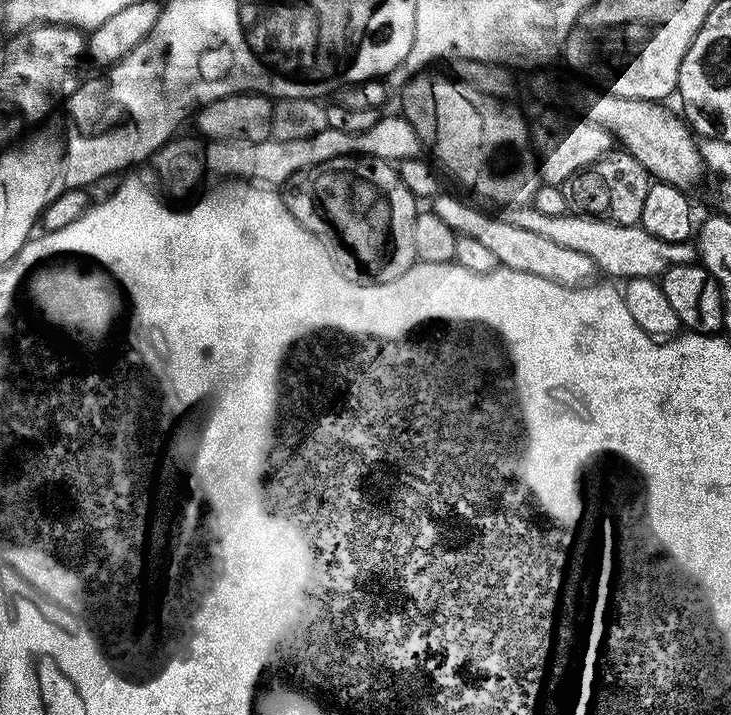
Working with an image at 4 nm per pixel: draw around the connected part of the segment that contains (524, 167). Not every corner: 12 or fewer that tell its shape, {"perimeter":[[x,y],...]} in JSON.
{"perimeter":[[451,75],[402,115],[462,187],[513,210],[542,183],[524,121]]}

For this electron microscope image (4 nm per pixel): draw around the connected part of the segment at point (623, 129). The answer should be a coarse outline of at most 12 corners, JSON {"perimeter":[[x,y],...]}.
{"perimeter":[[611,94],[587,119],[661,184],[691,189],[706,167],[694,133],[655,100]]}

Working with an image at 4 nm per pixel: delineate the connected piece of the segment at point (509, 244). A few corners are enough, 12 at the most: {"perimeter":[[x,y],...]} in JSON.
{"perimeter":[[456,196],[430,210],[457,236],[474,238],[497,265],[567,288],[598,269],[569,250],[499,220]]}

